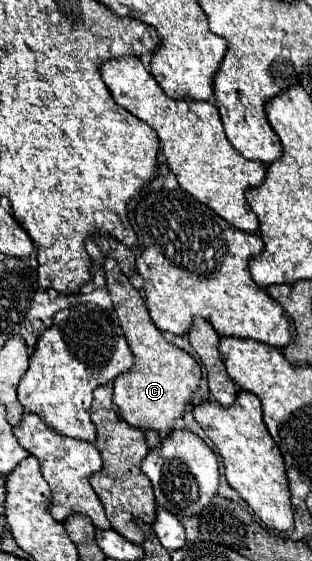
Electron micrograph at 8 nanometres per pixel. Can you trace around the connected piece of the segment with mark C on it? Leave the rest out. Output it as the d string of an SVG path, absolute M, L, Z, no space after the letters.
M107 257L103 261L103 271L107 291L113 299L113 309L117 311L127 345L133 353L133 371L117 375L113 381L113 403L119 407L121 417L129 425L139 429L155 429L161 435L167 435L175 427L175 421L183 417L185 405L191 399L193 391L197 391L201 367L187 351L169 343L155 327L141 293L129 283L127 275L121 271L115 259Z

